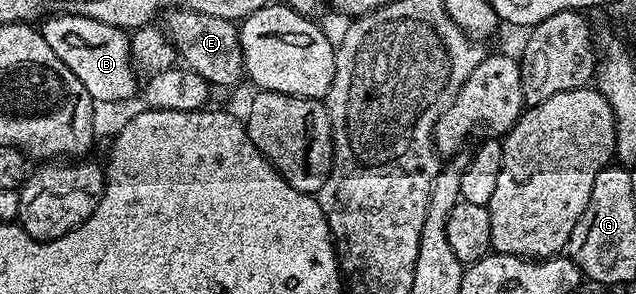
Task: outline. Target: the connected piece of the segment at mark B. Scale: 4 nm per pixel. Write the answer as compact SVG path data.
M48 16L42 21L41 31L45 42L49 42L53 54L81 78L81 86L89 90L92 100L103 104L119 104L122 100L136 99L137 84L135 88L136 65L131 59L131 38L124 29L105 26L105 22L93 22L93 18L84 16Z

